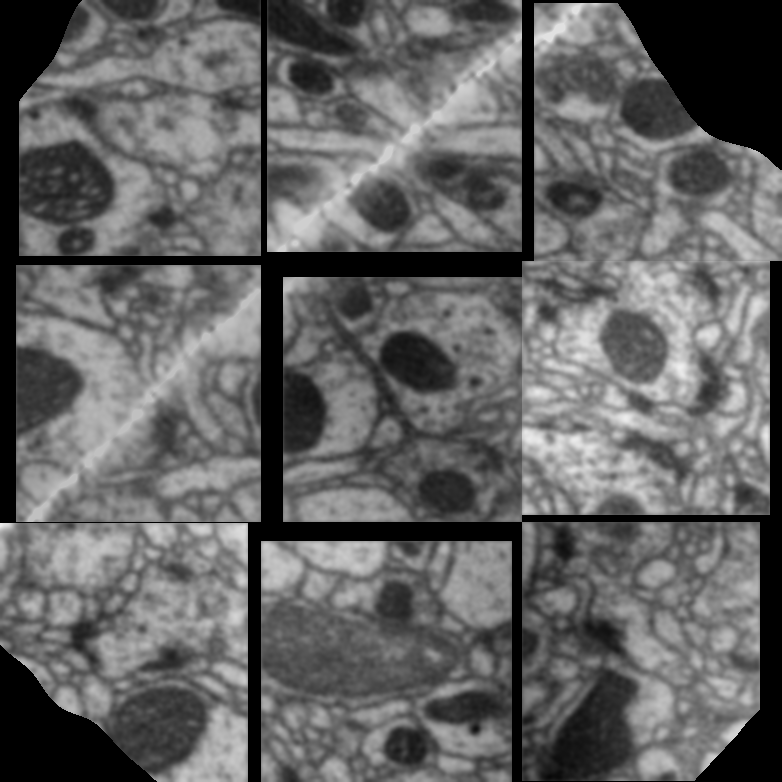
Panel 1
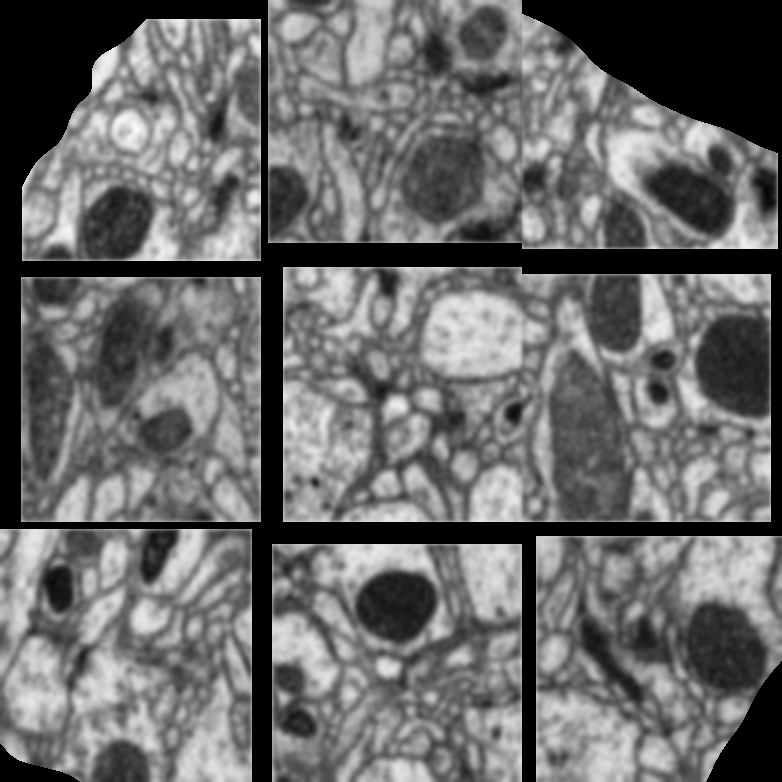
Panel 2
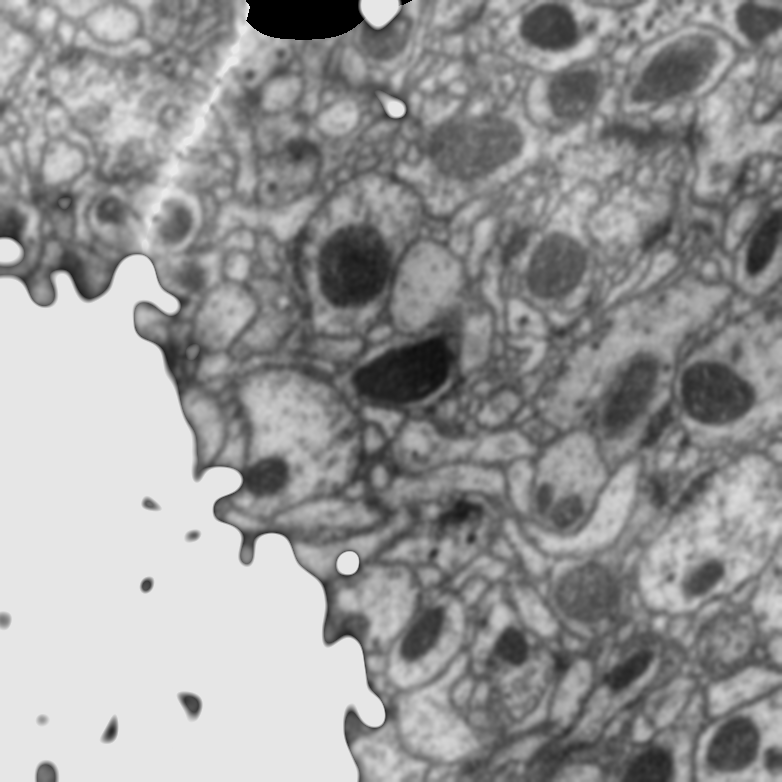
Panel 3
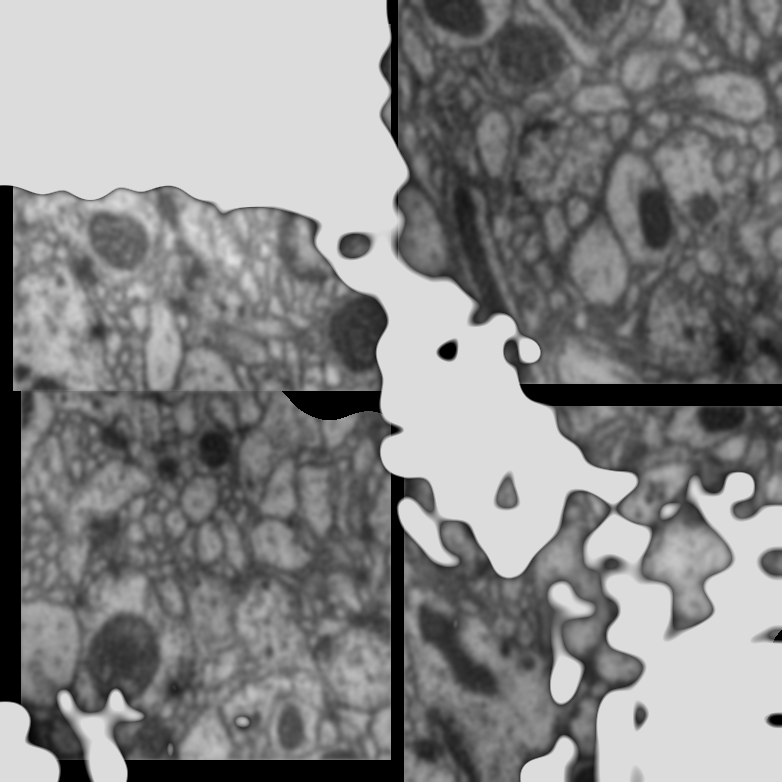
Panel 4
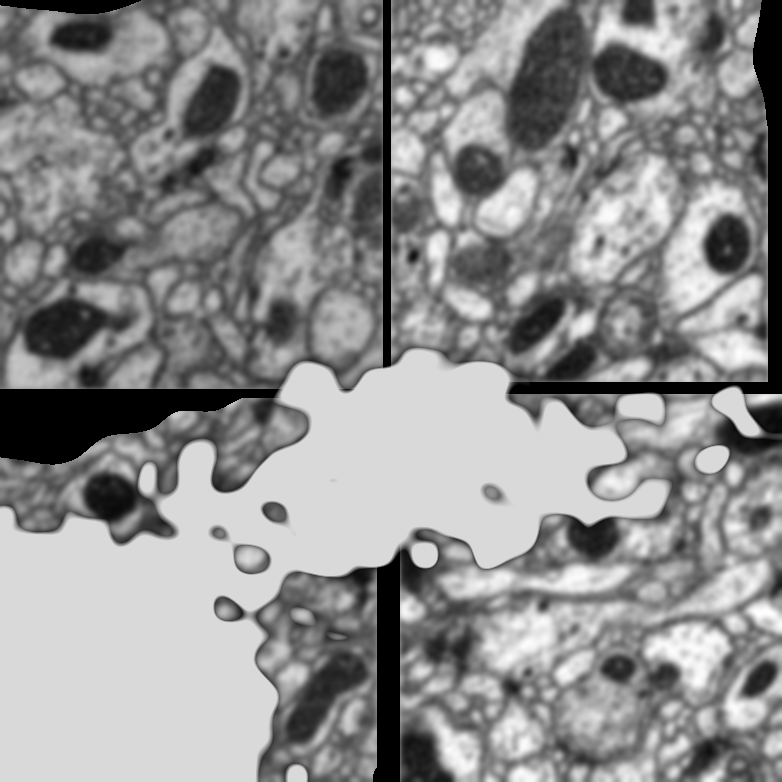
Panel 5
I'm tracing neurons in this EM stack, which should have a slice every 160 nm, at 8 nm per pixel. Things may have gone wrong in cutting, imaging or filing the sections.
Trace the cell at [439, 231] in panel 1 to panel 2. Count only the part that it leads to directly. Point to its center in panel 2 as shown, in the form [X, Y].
[226, 497]

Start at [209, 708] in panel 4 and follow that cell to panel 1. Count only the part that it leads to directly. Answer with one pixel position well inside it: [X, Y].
[266, 565]

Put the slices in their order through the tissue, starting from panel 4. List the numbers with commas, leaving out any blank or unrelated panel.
4, 3, 5, 2, 1

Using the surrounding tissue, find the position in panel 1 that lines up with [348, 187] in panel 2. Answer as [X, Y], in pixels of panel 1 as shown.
[632, 416]

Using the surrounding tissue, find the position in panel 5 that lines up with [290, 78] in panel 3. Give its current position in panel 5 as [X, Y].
[231, 127]

